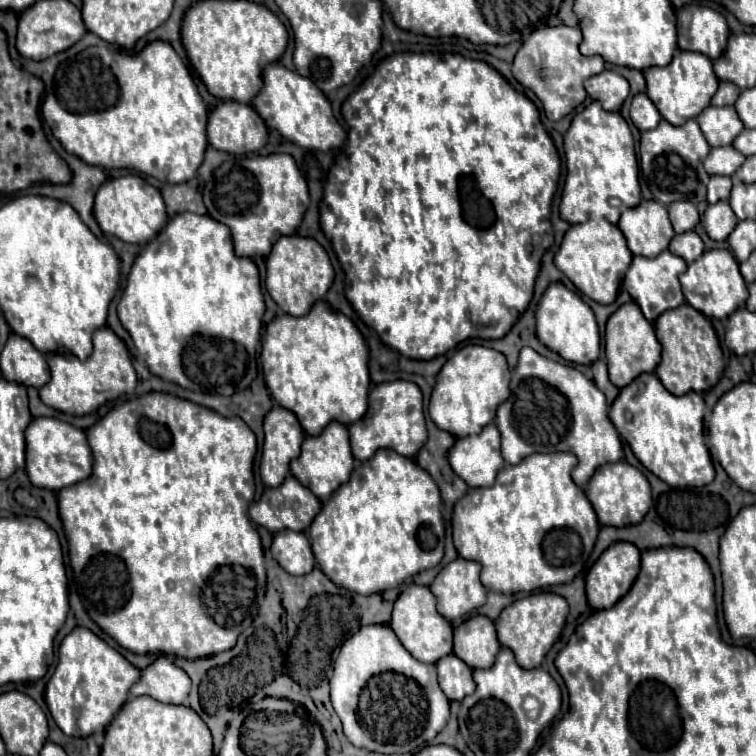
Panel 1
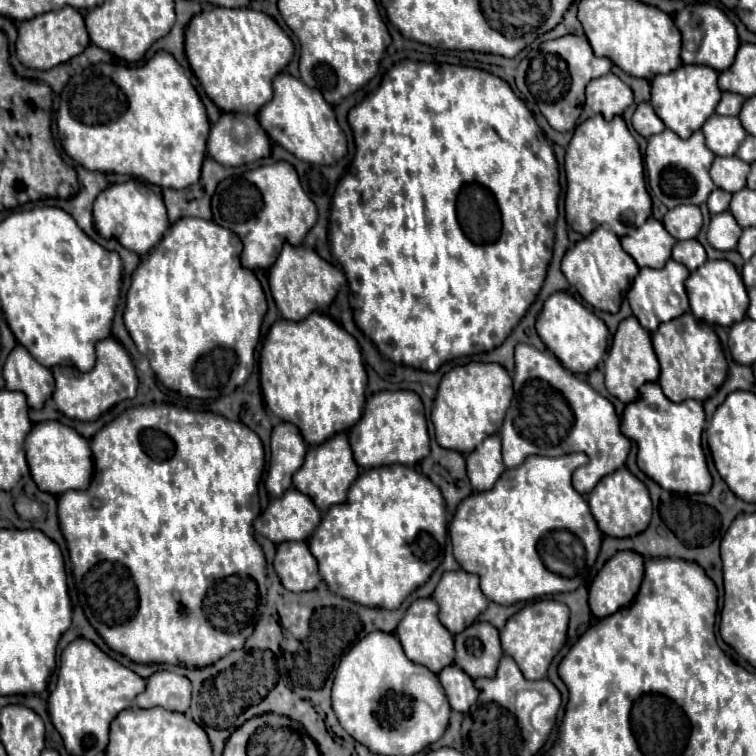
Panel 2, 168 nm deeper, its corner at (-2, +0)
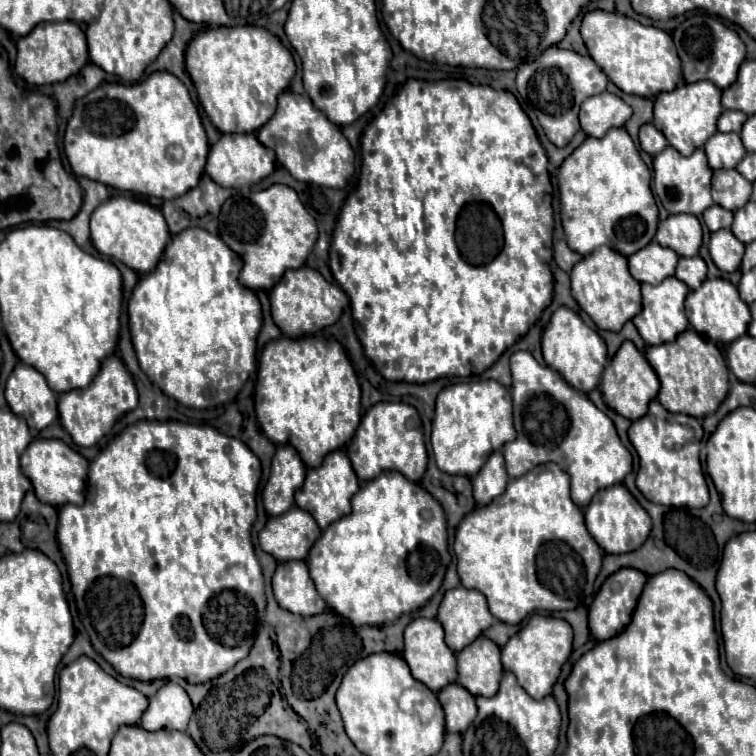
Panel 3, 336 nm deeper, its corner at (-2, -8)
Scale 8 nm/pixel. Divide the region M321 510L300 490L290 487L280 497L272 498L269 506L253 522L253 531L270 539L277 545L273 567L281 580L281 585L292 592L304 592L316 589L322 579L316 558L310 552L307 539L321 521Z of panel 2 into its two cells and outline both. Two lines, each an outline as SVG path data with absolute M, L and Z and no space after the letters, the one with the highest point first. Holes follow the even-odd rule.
M290 487L280 497L272 498L269 506L253 522L253 531L270 539L273 544L281 544L285 541L307 541L308 537L321 521L321 510L300 490Z
M307 541L277 544L273 564L281 585L292 592L314 590L322 583L316 558L310 552Z

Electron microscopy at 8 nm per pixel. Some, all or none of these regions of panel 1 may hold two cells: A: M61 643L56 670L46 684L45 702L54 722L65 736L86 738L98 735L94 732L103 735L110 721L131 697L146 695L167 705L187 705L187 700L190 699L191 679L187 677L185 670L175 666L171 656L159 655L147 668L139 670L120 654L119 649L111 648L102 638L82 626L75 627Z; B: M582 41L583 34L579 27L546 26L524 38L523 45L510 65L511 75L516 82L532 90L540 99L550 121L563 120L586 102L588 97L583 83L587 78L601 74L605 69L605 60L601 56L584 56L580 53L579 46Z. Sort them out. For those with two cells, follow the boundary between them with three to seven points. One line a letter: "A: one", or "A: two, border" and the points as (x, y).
A: two, border (141, 670), (140, 676), (128, 690), (130, 697)
B: one

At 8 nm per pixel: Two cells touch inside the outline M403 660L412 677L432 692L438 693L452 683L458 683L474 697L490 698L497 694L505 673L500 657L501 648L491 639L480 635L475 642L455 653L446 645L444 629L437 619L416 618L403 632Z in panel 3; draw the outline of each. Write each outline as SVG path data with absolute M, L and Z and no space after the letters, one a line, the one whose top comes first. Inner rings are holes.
M416 618L403 632L403 660L412 677L432 692L438 693L452 683L457 683L458 670L455 652L446 645L444 629L437 619Z
M480 635L475 642L455 653L457 683L474 697L490 698L497 694L505 673L500 650L491 639Z

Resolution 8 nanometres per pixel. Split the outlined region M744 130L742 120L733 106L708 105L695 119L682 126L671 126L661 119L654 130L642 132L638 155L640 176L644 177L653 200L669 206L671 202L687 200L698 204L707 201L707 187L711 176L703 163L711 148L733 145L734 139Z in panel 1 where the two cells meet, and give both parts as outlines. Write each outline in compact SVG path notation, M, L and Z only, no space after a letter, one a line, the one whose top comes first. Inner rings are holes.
M708 105L695 119L711 148L733 145L734 139L744 130L733 106Z
M661 119L654 130L642 132L638 155L640 176L644 177L653 200L669 206L671 202L687 200L698 204L707 201L707 187L711 176L703 163L710 153L711 146L704 138L696 119L687 120L682 126L671 126Z

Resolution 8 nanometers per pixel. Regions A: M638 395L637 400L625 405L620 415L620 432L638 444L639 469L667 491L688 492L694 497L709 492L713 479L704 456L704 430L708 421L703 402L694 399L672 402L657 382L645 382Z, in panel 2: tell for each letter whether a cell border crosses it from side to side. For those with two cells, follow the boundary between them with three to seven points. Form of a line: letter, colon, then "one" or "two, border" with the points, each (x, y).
A: one

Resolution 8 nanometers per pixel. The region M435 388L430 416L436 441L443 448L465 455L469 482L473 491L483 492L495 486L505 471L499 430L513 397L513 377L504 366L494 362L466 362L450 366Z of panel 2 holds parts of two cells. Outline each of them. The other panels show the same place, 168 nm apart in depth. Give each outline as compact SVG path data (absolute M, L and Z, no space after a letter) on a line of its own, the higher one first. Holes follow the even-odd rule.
M466 362L450 366L435 388L430 416L436 441L443 448L468 454L481 445L488 435L497 434L513 397L513 377L504 366L494 362Z
M499 433L488 435L475 450L465 454L465 464L473 491L483 492L494 487L505 471Z

